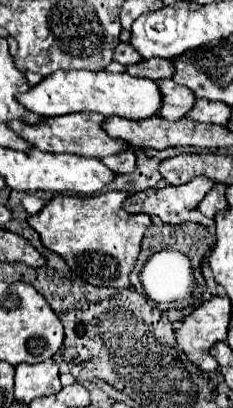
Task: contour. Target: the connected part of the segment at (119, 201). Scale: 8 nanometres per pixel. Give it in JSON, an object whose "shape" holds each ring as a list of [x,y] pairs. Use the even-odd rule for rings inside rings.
{"shape":[[[103,192],[95,196],[55,196],[45,208],[27,218],[45,248],[59,254],[77,276],[95,286],[129,288],[129,274],[137,262],[139,246],[151,224],[147,214],[127,214],[123,200],[127,192]]]}

